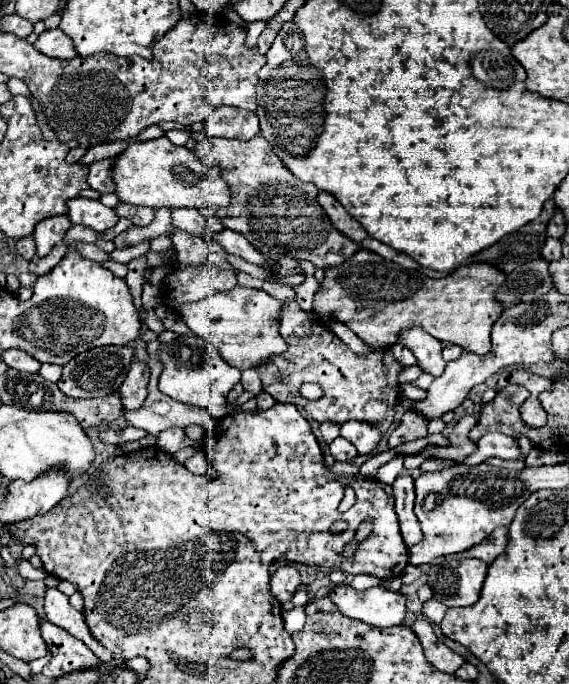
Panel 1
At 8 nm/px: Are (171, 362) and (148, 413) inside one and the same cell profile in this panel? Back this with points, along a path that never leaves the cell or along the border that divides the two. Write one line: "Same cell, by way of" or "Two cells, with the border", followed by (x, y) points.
Two cells, with the border (160, 347), (158, 349), (158, 357), (160, 358), (160, 363), (162, 363), (162, 373), (158, 377), (158, 389), (164, 395), (176, 401)

